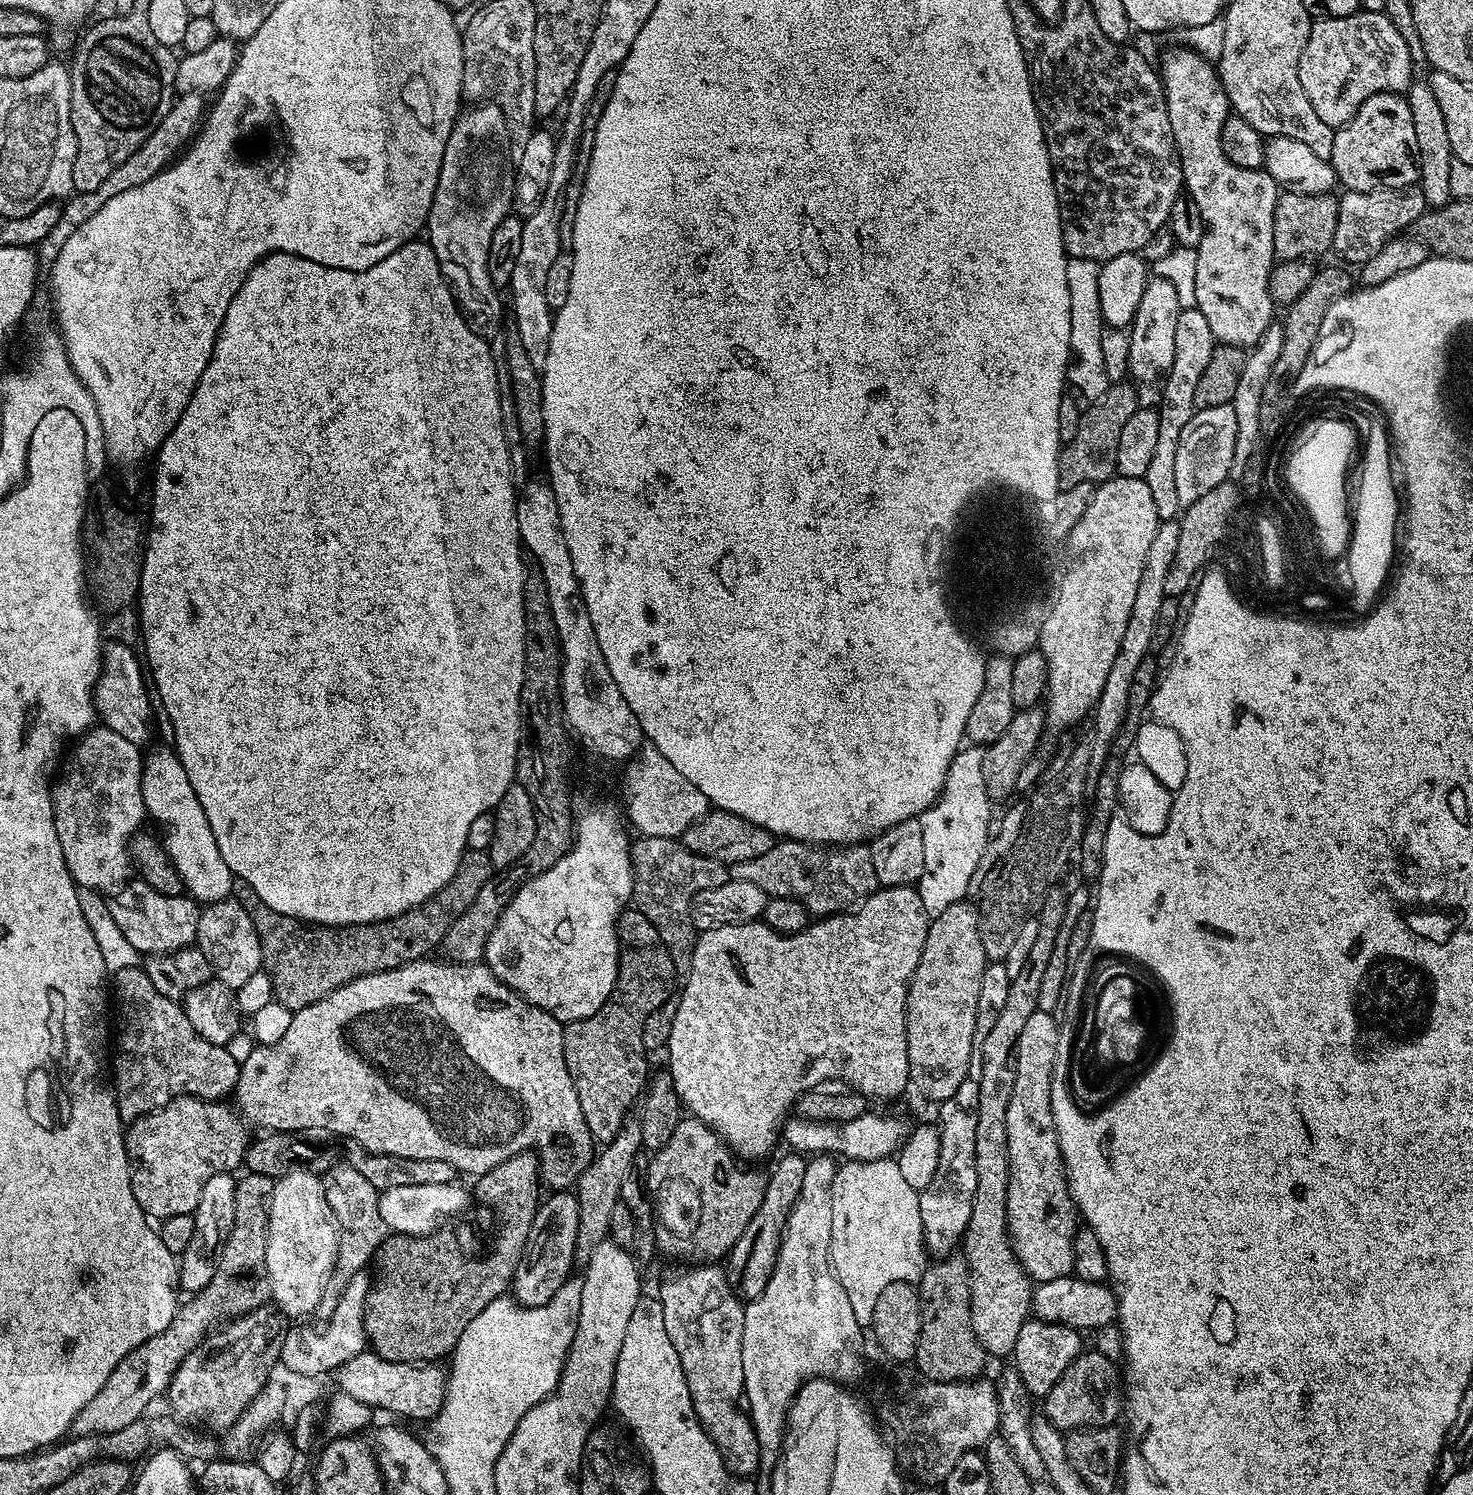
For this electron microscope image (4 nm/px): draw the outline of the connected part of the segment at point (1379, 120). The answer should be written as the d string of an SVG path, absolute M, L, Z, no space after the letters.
M1395 91L1373 92L1362 102L1362 106L1350 119L1335 129L1332 136L1331 171L1345 189L1354 192L1370 192L1381 185L1390 188L1404 188L1419 181L1420 169L1414 155L1416 146L1414 122L1411 120L1410 106L1403 95L1395 96Z

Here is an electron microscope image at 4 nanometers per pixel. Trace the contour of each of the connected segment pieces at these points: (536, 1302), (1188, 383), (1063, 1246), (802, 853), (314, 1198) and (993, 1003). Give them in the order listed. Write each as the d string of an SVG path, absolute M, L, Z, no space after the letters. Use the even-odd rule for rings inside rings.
M556 1190L552 1197L541 1199L540 1206L534 1214L534 1222L528 1231L528 1241L518 1270L514 1270L511 1295L517 1304L526 1308L542 1306L562 1290L562 1286L573 1275L576 1264L576 1243L578 1242L578 1218L580 1203L575 1191Z
M1198 307L1185 308L1178 318L1178 327L1174 333L1174 362L1168 375L1163 377L1164 401L1158 404L1160 421L1158 422L1158 447L1154 450L1154 459L1147 468L1144 481L1150 486L1150 494L1154 497L1154 506L1158 510L1161 521L1175 520L1181 511L1177 495L1177 483L1174 482L1175 455L1178 451L1179 432L1186 422L1197 412L1194 402L1194 389L1209 364L1218 341L1210 330L1210 322L1206 322L1206 314Z
M1037 1010L1026 1018L1026 1026L1022 1034L1018 1034L1014 1049L1014 1094L1010 1094L1010 1107L1006 1109L1006 1140L1010 1158L1010 1182L1006 1196L1008 1235L1012 1237L1012 1248L1020 1264L1036 1282L1071 1276L1076 1266L1078 1212L1068 1189L1068 1177L1060 1153L1060 1136L1056 1132L1052 1109L1052 1071L1058 1054L1060 1025L1059 1019L1048 1010Z
M781 839L759 858L731 865L730 876L733 880L754 882L754 886L758 886L772 898L793 896L802 901L809 913L816 918L855 909L878 888L872 850L864 842L832 846L818 851L817 845L807 844L804 840ZM816 852L820 853L816 856Z
M312 1170L291 1172L279 1177L274 1186L274 1194L268 1203L268 1241L263 1271L270 1282L271 1303L289 1318L312 1316L318 1302L322 1302L322 1290L336 1266L336 1247L340 1241L338 1221L328 1201L326 1184L312 1173Z
M1003 962L989 963L982 974L982 986L978 990L978 1010L976 1011L976 1029L974 1030L974 1049L968 1067L968 1077L939 1105L940 1122L938 1129L941 1138L941 1154L933 1181L919 1193L920 1213L924 1223L924 1246L933 1257L943 1258L953 1251L952 1248L961 1243L964 1231L970 1222L970 1210L974 1202L974 1190L978 1186L976 1173L976 1147L974 1146L974 1130L978 1126L978 1086L982 1078L982 1054L978 1049L990 1034L990 1026L994 1026L994 1018L1006 1006L1006 994L1010 994L1012 979L1006 974Z

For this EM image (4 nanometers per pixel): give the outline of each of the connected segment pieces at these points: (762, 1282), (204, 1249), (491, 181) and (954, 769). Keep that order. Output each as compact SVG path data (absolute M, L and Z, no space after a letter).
M800 1154L787 1155L773 1166L772 1172L770 1171L762 1206L758 1210L758 1214L754 1214L754 1218L750 1218L750 1226L746 1226L742 1238L738 1238L738 1242L726 1260L726 1271L729 1277L738 1285L739 1291L748 1298L760 1296L762 1290L766 1290L766 1282L772 1276L776 1259L780 1253L784 1224L787 1223L790 1210L799 1197L799 1191L802 1190L802 1178L806 1174L808 1160Z
M232 1172L214 1174L206 1186L202 1186L202 1198L194 1213L194 1238L186 1246L183 1256L179 1257L180 1287L185 1293L195 1294L202 1291L214 1278L218 1253L234 1226L236 1217L236 1181Z
M476 102L468 107L456 117L442 154L438 186L426 221L426 243L434 250L449 285L456 290L464 288L469 302L496 320L500 296L488 269L488 255L494 230L513 211L514 168L508 165L507 156L510 125L498 106Z
M981 745L961 747L953 755L940 798L918 817L925 839L926 865L916 889L923 908L930 916L942 913L947 907L961 903L967 897L970 878L990 839L992 799L982 772L985 753Z

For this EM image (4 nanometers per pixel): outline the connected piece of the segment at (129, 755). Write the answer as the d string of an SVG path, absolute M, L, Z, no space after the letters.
M93 726L71 745L55 777L52 786L54 826L58 830L58 842L62 842L66 866L73 882L81 889L112 894L127 885L128 875L133 875L130 845L146 821L140 752L141 749L134 742L126 742L122 734Z

